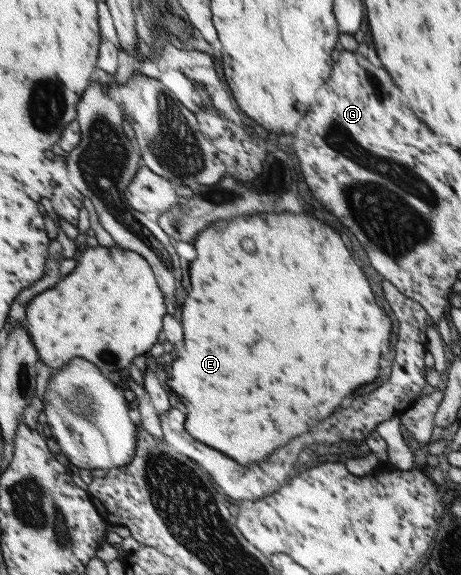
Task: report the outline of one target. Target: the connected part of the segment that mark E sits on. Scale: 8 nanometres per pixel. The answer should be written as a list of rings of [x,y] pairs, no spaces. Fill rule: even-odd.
[[[242,214],[242,216],[235,217],[231,224],[227,224],[225,220],[217,222],[217,232],[213,226],[207,228],[205,232],[202,230],[194,244],[197,248],[197,258],[195,262],[191,262],[191,268],[189,268],[191,292],[187,294],[187,300],[183,306],[185,348],[189,354],[180,353],[178,358],[169,364],[168,372],[171,378],[166,381],[166,386],[172,397],[177,397],[184,404],[184,408],[187,408],[184,427],[195,440],[227,454],[239,464],[263,462],[279,446],[289,444],[291,438],[307,432],[311,426],[329,418],[335,412],[335,408],[339,408],[341,402],[347,396],[351,396],[359,386],[369,384],[377,378],[381,346],[385,346],[388,338],[391,338],[391,320],[377,306],[363,270],[353,260],[351,252],[345,248],[341,236],[335,230],[331,230],[325,222],[317,220],[311,214],[299,214],[299,216],[297,214],[295,216],[293,214],[261,214],[261,216],[247,214],[243,216]],[[243,238],[255,244],[255,252],[243,250]]]

